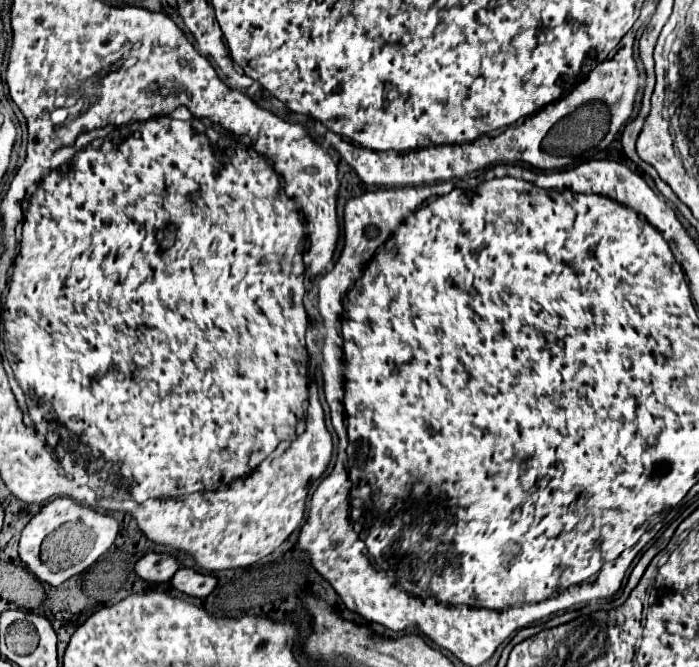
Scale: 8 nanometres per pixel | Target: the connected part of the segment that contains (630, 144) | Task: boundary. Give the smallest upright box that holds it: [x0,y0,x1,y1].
[622,79,658,175]

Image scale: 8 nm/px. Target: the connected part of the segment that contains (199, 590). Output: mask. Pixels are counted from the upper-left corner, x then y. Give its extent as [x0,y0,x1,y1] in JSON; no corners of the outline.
[170,569,216,597]

